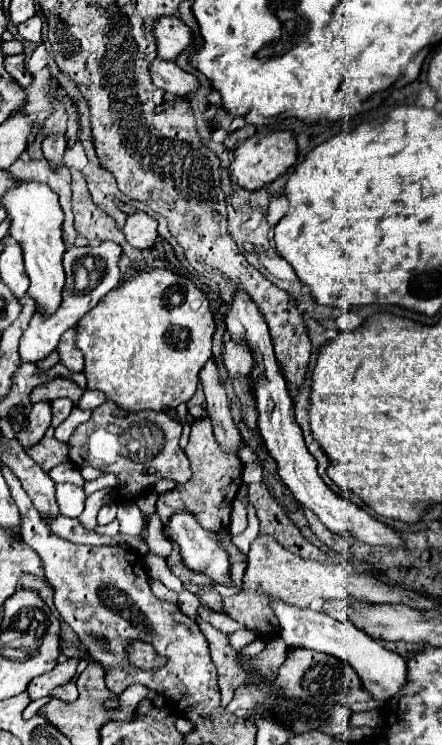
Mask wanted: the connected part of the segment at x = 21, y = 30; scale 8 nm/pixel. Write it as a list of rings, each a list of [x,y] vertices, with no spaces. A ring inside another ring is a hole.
[[[34,14],[24,24],[18,26],[18,34],[22,40],[30,40],[34,44],[40,44],[40,40],[42,40],[42,18],[38,14]]]

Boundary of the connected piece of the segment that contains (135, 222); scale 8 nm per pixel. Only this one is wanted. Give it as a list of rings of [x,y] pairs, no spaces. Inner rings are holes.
[[[136,212],[136,214],[128,216],[122,232],[132,246],[150,248],[158,238],[158,222],[156,222],[156,218],[148,216],[146,212]]]

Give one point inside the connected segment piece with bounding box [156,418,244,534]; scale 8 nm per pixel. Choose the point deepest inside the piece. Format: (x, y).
(216, 478)

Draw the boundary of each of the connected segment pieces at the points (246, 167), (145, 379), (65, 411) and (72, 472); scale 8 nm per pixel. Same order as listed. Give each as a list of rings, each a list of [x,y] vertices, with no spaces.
[[[278,130],[278,132],[258,132],[252,138],[248,138],[240,148],[236,148],[234,162],[230,164],[232,180],[248,190],[264,188],[266,184],[272,184],[278,176],[286,174],[290,166],[294,166],[298,160],[298,144],[296,134],[290,130]]]
[[[148,270],[108,292],[80,322],[76,346],[84,354],[84,374],[90,390],[102,390],[108,400],[128,412],[166,410],[188,402],[198,386],[198,372],[212,354],[214,318],[206,296],[184,276],[170,270]]]
[[[58,398],[58,400],[52,400],[52,426],[56,428],[58,424],[62,424],[66,418],[68,418],[68,414],[70,414],[70,410],[74,408],[74,404],[68,400],[68,398]]]
[[[72,462],[60,464],[60,466],[52,468],[48,474],[50,474],[50,478],[52,478],[54,482],[72,482],[72,484],[76,484],[76,486],[80,486],[80,488],[86,486],[86,480],[82,478],[78,466],[72,464]]]

